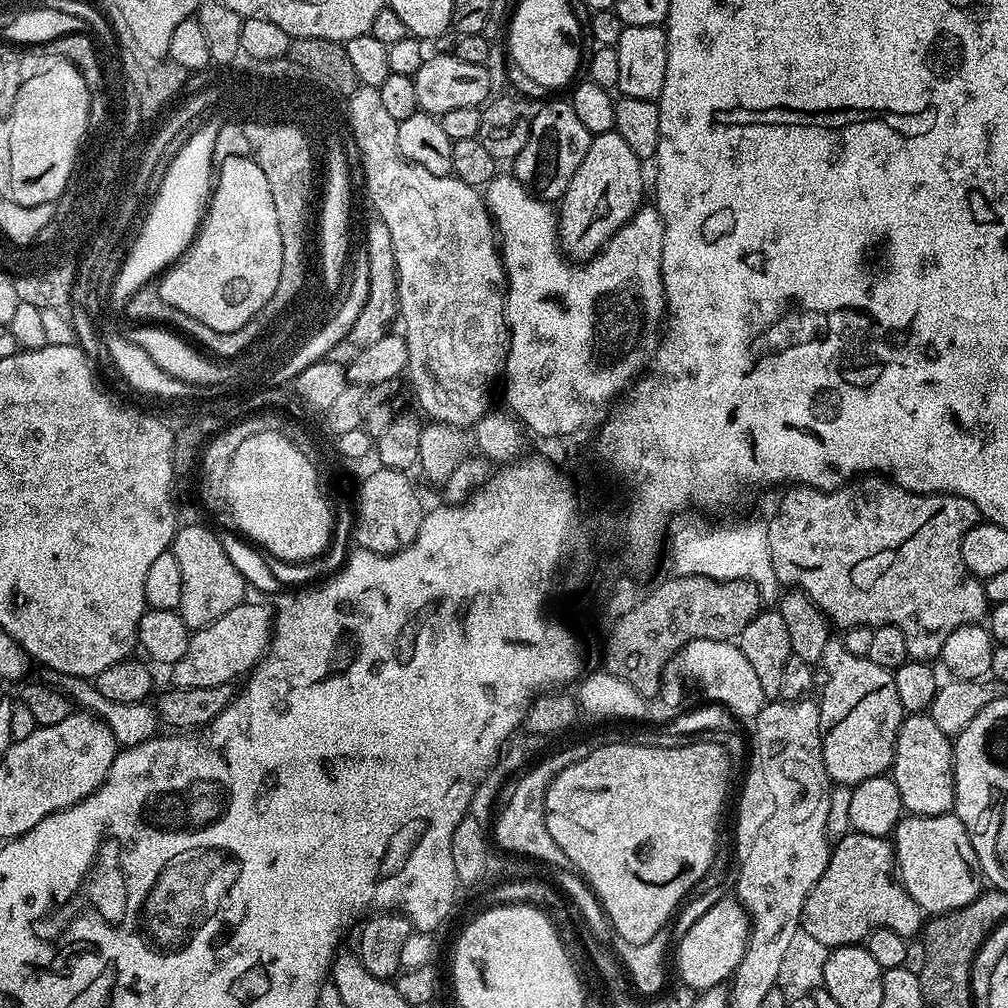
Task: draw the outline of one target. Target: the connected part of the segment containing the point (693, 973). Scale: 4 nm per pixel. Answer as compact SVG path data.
M735 898L717 899L715 904L679 937L680 945L676 948L676 968L680 971L679 983L697 990L713 988L731 981L736 968L746 954L750 921L748 913Z

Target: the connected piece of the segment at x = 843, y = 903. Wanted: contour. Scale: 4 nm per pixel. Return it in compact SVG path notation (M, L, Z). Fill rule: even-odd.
M853 831L839 837L822 878L803 903L803 910L808 910L808 904L816 904L816 912L820 912L820 936L816 936L812 928L803 933L830 950L860 944L873 928L892 929L905 938L917 935L923 929L924 913L893 876L894 867L895 847L889 839ZM824 888L828 888L828 892L824 892ZM824 916L828 916L828 928L824 928Z

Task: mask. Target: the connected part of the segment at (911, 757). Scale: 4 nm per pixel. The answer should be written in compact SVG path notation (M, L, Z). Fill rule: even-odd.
M908 714L900 724L896 735L896 749L890 775L898 786L898 794L904 803L905 813L914 816L947 816L956 803L956 779L954 778L954 744L942 729L934 723L930 714Z

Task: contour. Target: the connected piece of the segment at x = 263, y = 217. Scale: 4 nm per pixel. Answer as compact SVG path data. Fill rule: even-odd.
M230 156L223 163L225 164L221 168L219 165L206 215L200 225L200 231L196 233L196 239L192 241L188 251L159 277L158 299L170 306L174 306L175 311L177 308L178 311L185 312L190 318L189 321L206 326L210 330L230 328L232 331L236 331L246 325L248 316L252 316L252 312L256 312L256 308L260 308L260 304L264 304L264 300L268 300L269 292L272 292L274 272L280 272L280 236L274 236L275 206L274 198L271 197L270 183L266 180L265 175L262 174L262 170L259 169L255 159L251 156Z

